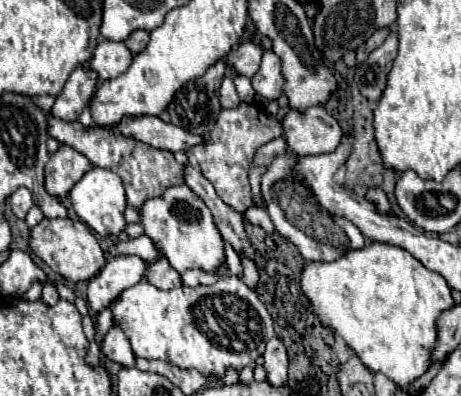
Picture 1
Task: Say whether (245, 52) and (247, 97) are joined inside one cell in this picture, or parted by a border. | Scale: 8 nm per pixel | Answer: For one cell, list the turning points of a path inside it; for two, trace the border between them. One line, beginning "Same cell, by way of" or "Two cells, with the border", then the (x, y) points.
Two cells, with the border (231, 73), (251, 78)

